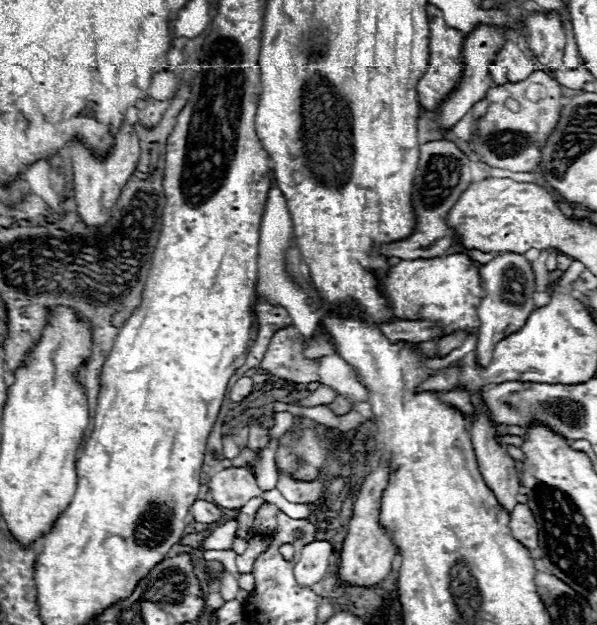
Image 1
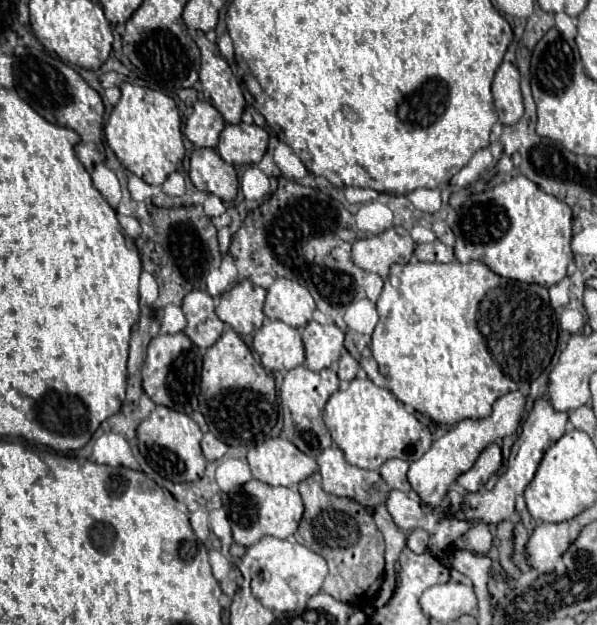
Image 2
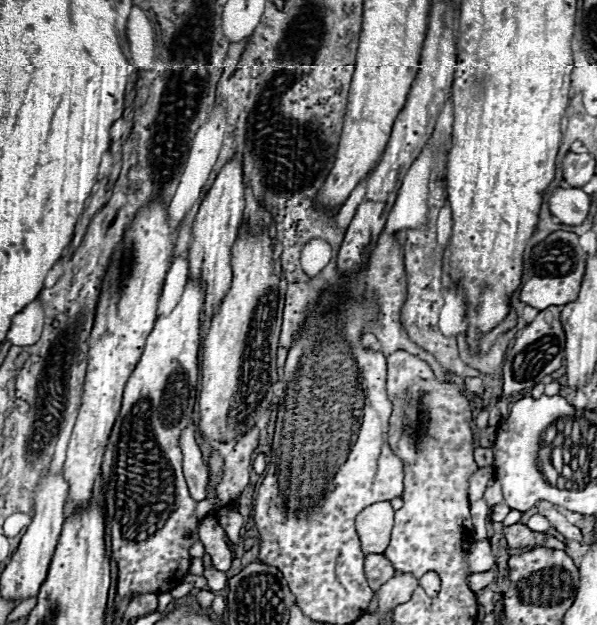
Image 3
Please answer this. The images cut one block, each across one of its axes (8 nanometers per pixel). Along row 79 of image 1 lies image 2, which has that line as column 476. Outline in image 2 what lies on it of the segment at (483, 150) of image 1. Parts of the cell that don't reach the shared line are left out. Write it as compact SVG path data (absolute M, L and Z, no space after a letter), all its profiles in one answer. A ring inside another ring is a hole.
M478 524L476 528L468 530L456 544L462 544L462 548L474 552L474 554L488 554L492 548L492 534L486 524Z

